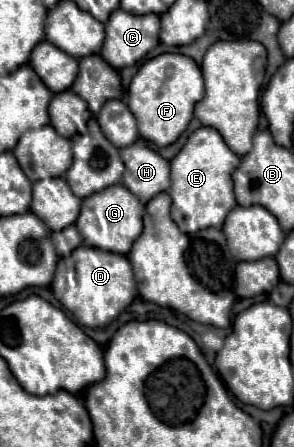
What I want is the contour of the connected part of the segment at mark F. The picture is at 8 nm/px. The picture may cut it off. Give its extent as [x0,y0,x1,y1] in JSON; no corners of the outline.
[128,54,204,148]

